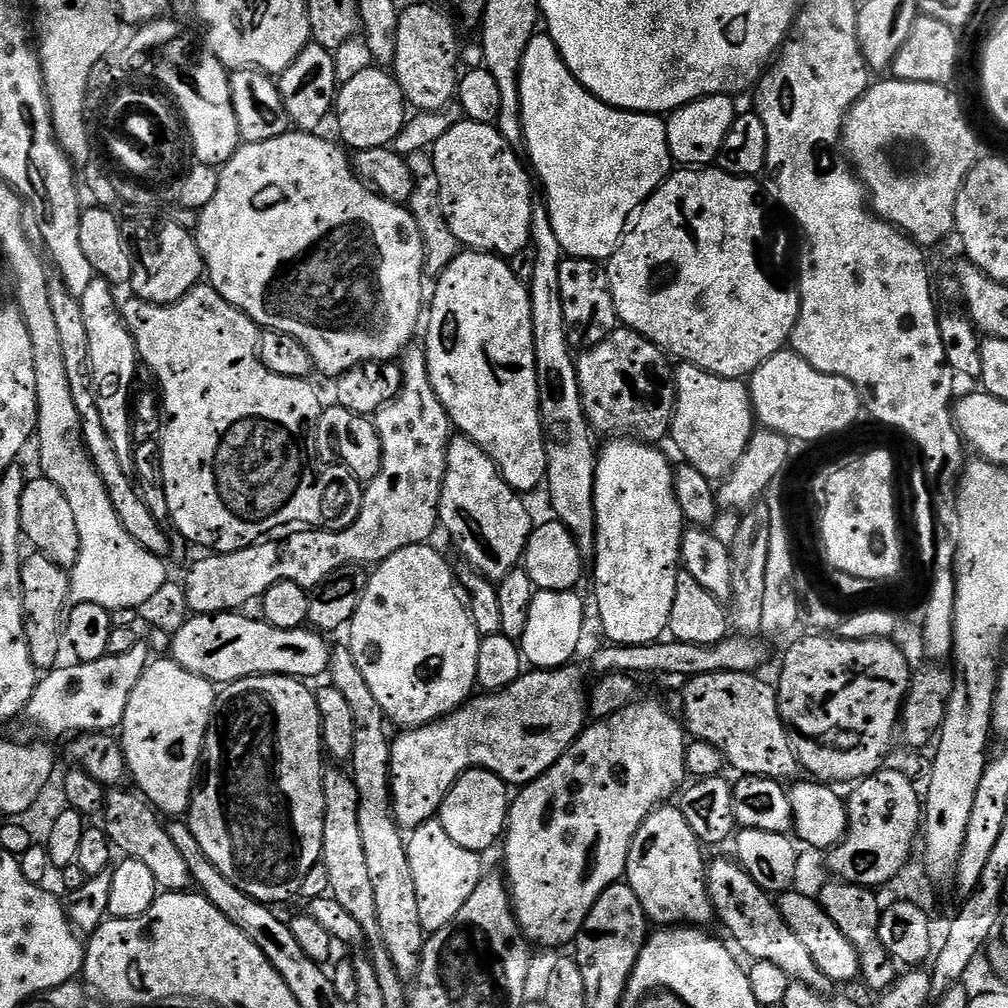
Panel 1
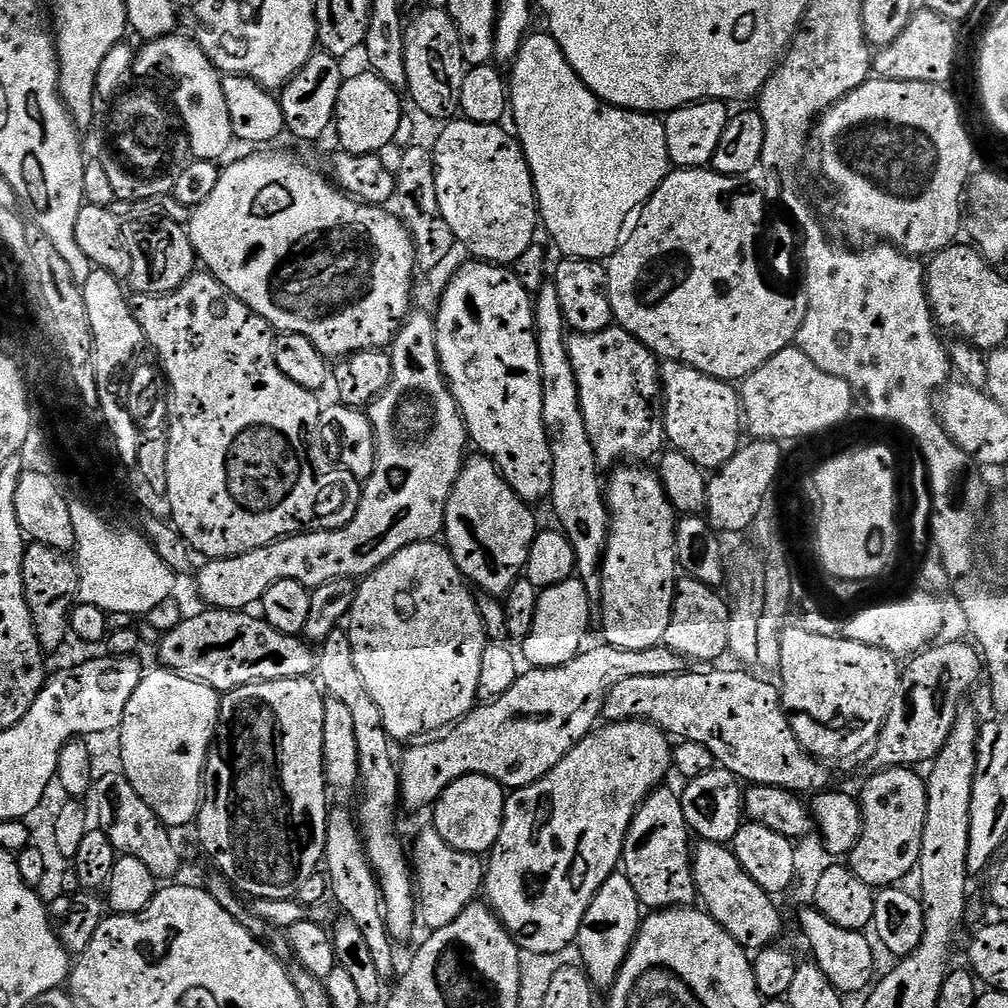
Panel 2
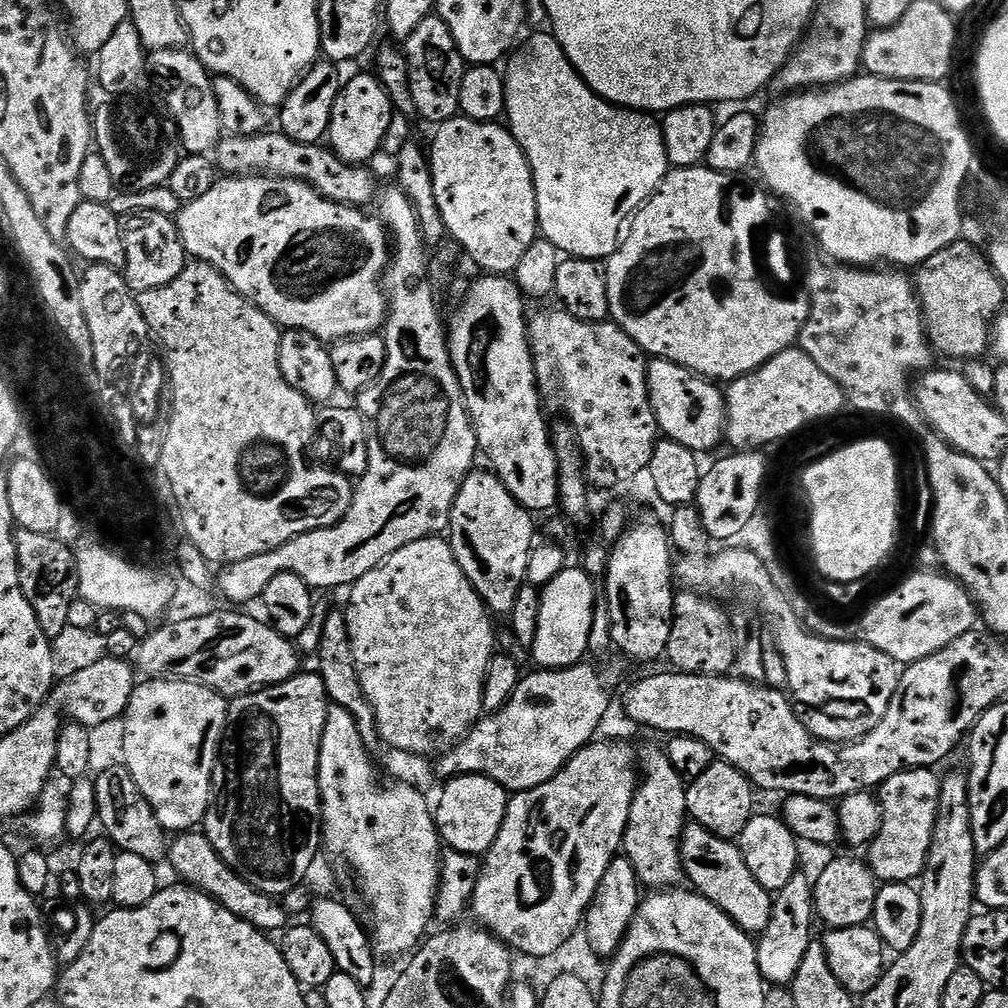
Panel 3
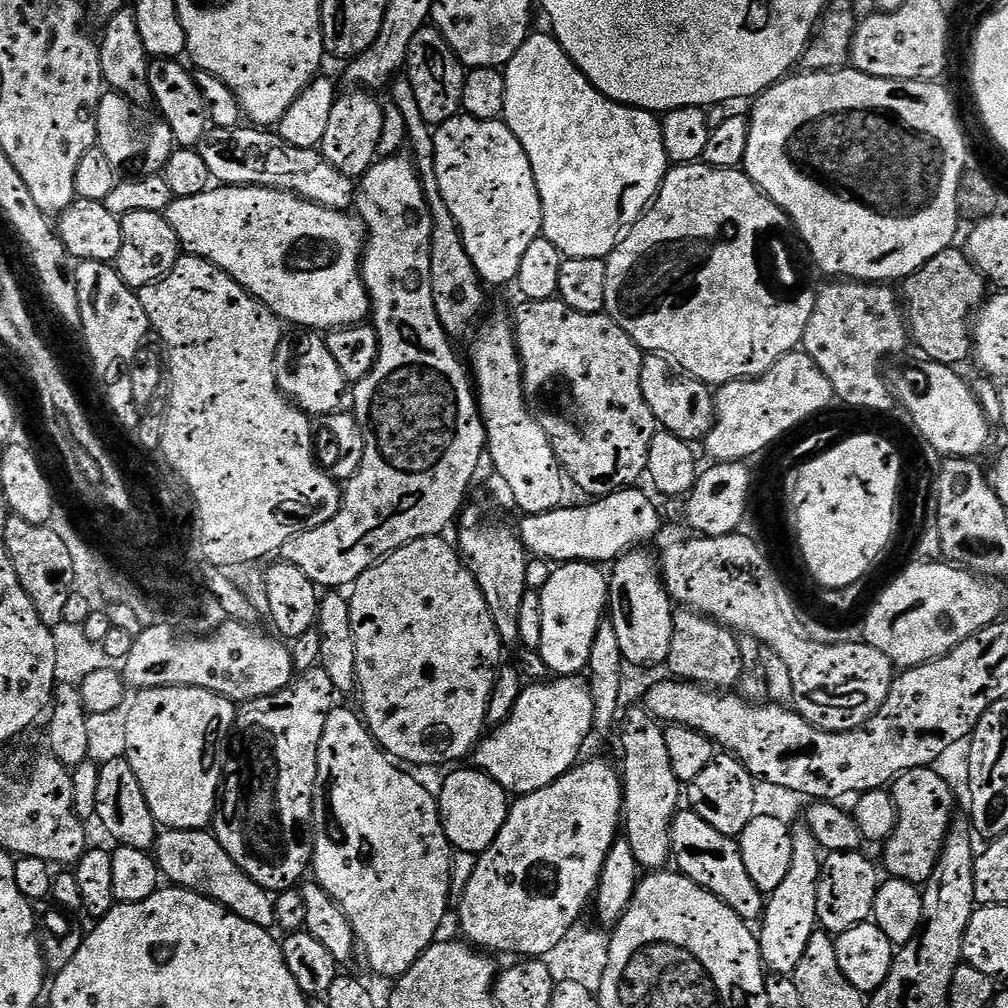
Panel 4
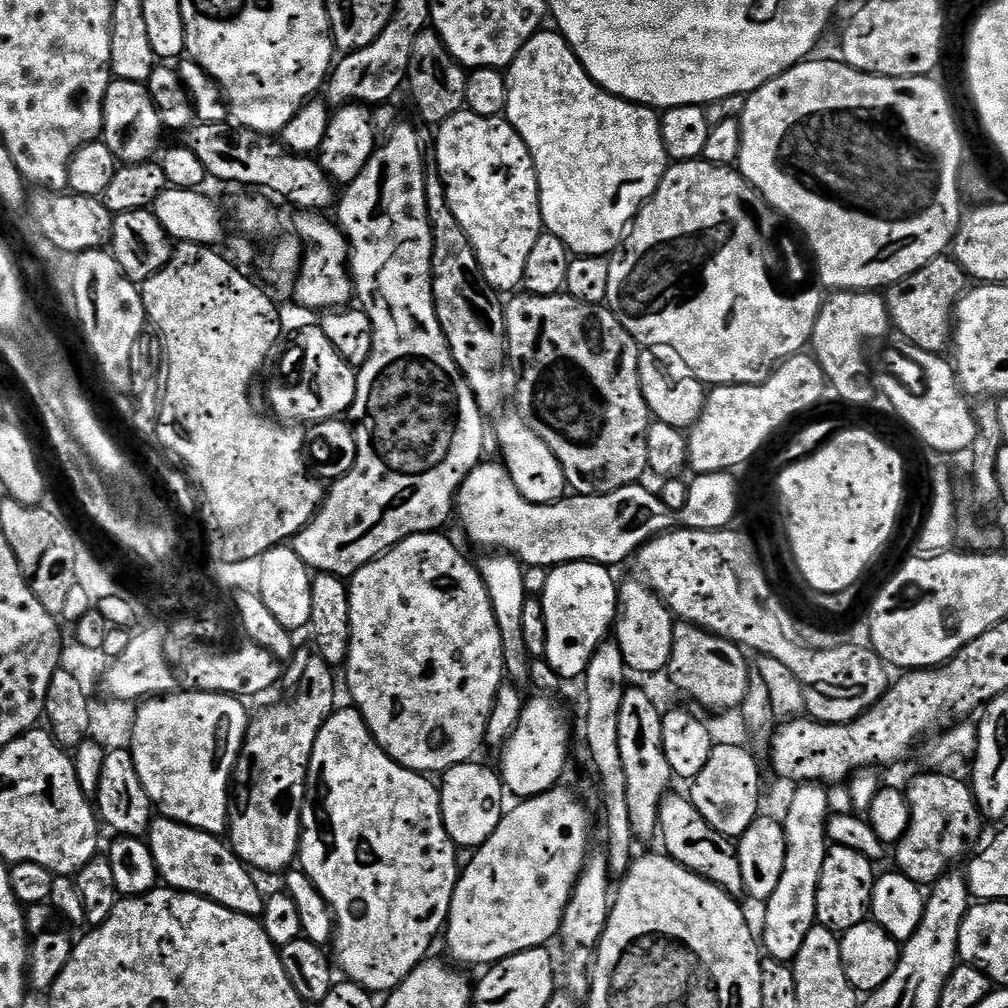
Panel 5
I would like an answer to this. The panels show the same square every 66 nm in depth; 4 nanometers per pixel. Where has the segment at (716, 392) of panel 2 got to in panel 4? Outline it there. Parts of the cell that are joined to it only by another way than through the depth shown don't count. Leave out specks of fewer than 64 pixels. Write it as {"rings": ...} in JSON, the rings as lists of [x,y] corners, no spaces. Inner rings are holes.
{"rings":[[[658,352],[645,355],[640,381],[642,394],[654,414],[657,425],[663,431],[673,432],[678,438],[689,442],[703,441],[712,429],[712,423],[716,421],[716,401],[713,389],[709,385],[700,380],[693,380],[687,374],[681,374],[674,367],[673,361]]]}

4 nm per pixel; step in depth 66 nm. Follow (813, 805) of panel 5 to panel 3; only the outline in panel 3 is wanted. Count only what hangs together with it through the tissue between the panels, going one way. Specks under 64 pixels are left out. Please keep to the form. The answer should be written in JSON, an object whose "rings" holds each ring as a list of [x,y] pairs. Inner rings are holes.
{"rings":[[[798,872],[782,888],[775,893],[772,902],[770,922],[759,935],[756,945],[756,957],[760,976],[767,985],[773,987],[789,987],[798,968],[802,964],[802,957],[812,943],[812,920],[814,924],[814,905],[812,903],[812,887],[808,879]]]}

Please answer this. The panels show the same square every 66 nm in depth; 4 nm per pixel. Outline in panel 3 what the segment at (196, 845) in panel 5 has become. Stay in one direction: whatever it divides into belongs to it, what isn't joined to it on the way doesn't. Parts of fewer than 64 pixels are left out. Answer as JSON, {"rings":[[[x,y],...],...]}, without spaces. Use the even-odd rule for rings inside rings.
{"rings":[[[190,830],[177,835],[169,845],[167,854],[168,863],[187,885],[197,891],[205,892],[213,899],[219,901],[224,908],[230,910],[236,917],[250,922],[255,928],[268,934],[272,931],[283,931],[290,922],[290,917],[283,905],[273,897],[249,886],[243,877],[237,875],[232,868],[226,866],[221,856],[214,850],[204,833]]]}

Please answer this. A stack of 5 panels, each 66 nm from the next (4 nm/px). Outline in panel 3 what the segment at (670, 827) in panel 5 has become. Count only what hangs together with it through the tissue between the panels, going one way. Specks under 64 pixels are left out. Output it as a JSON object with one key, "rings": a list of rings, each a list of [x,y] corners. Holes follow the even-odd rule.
{"rings":[[[688,822],[680,835],[680,865],[689,884],[700,895],[706,897],[718,910],[722,910],[743,932],[760,934],[770,922],[773,893],[767,892],[750,874],[746,858],[742,858],[739,847],[731,839],[716,836],[701,824]]]}

